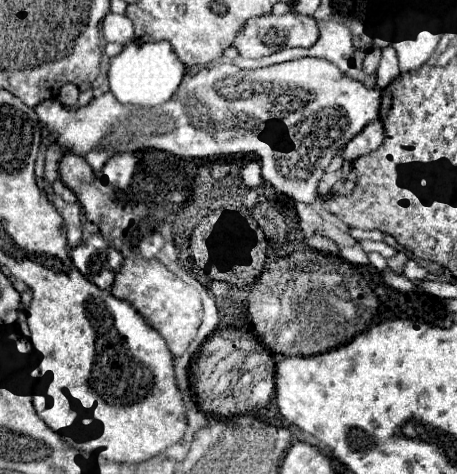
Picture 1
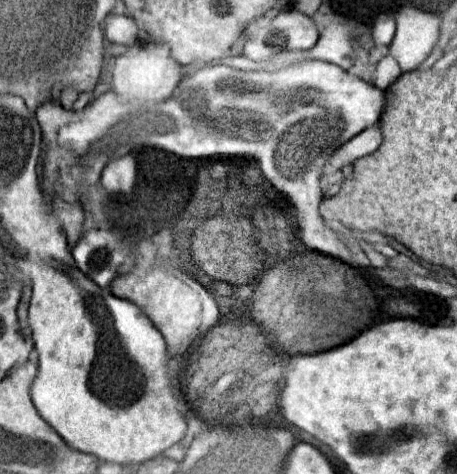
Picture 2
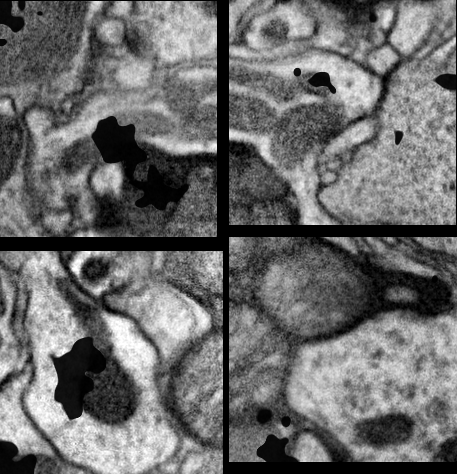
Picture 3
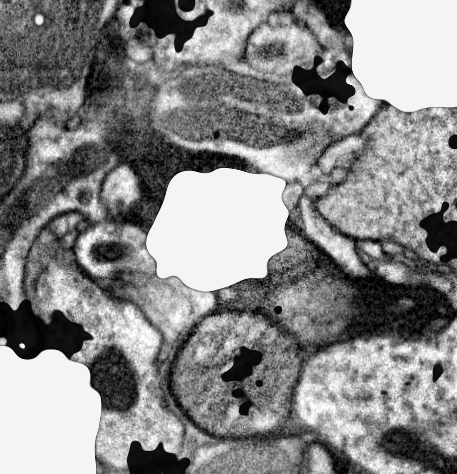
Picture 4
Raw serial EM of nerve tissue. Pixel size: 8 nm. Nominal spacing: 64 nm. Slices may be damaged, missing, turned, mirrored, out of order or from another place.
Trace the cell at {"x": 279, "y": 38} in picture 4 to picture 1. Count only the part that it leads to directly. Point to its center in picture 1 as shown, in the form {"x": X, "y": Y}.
{"x": 264, "y": 36}

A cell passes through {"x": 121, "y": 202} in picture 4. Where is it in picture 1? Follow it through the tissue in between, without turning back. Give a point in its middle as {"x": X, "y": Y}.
{"x": 118, "y": 172}

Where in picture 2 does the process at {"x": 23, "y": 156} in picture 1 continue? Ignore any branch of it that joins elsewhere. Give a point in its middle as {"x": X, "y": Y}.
{"x": 103, "y": 383}

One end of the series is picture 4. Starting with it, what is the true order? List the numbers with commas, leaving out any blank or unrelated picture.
4, 3, 2, 1

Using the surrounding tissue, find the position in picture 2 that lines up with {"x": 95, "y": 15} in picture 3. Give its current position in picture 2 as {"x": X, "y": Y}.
{"x": 107, "y": 14}

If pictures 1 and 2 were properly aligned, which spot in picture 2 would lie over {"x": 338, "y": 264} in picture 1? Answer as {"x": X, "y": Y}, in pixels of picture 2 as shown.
{"x": 338, "y": 264}

